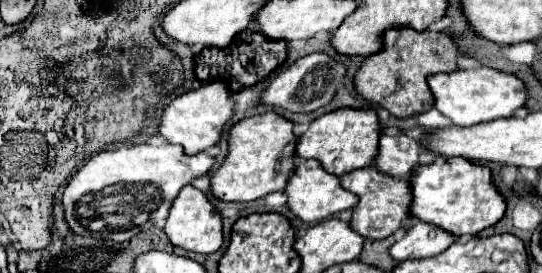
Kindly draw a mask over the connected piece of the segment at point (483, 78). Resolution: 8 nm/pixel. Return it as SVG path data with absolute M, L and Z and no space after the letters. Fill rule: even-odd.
M486 66L432 74L428 76L428 86L434 94L434 106L456 126L474 126L496 118L508 118L526 102L526 88L516 76Z

